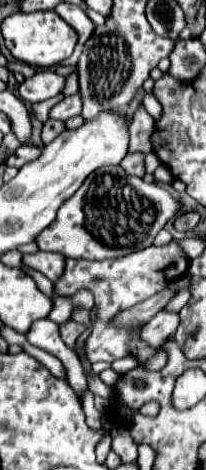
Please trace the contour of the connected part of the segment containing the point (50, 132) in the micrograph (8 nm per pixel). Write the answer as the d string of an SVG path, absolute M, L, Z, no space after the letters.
M49 120L47 124L43 124L43 134L41 134L43 144L53 142L53 140L63 132L63 130L65 130L65 124L59 122L59 120Z

